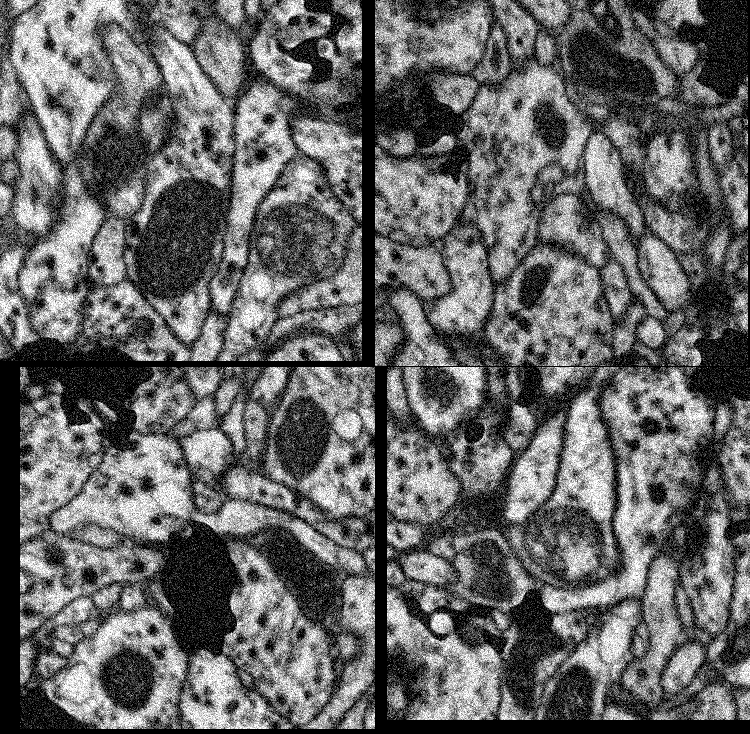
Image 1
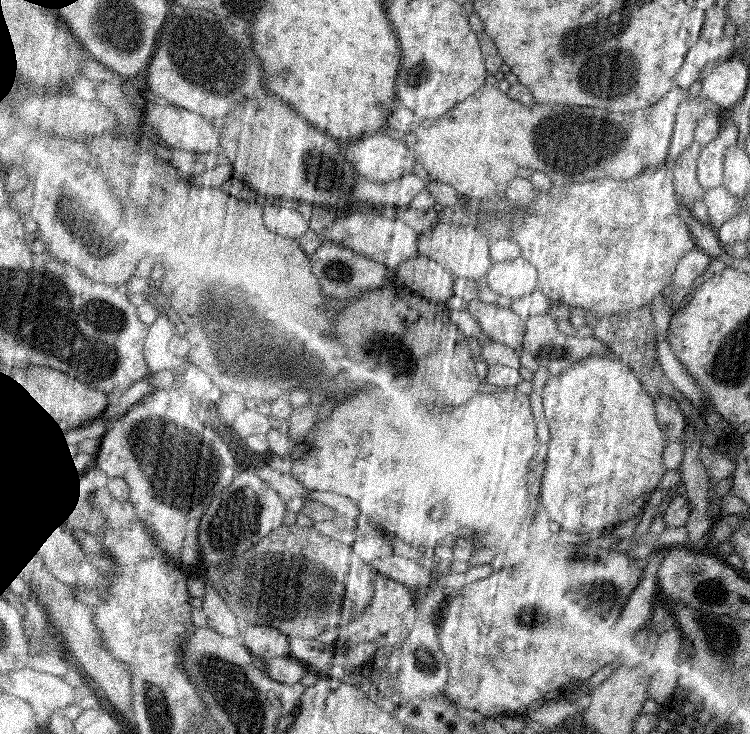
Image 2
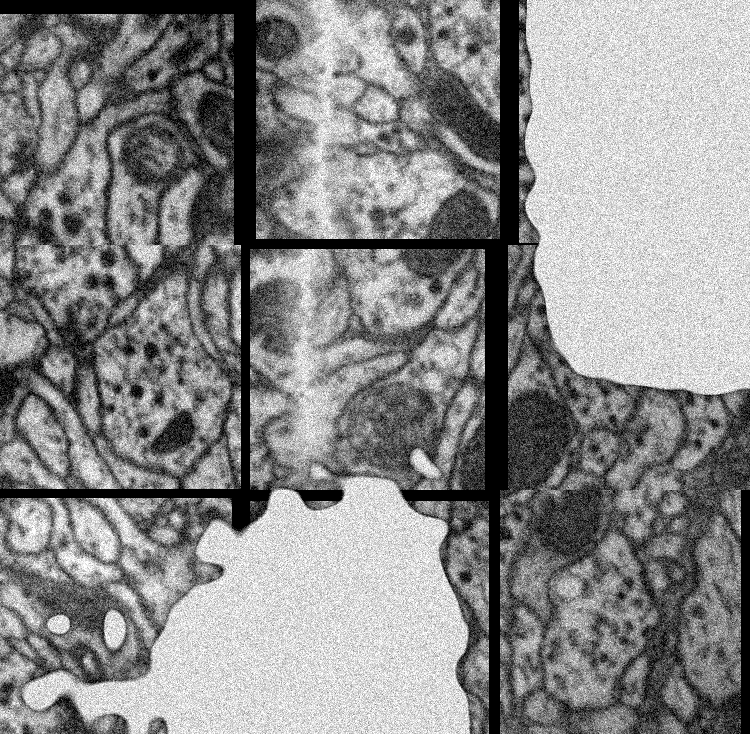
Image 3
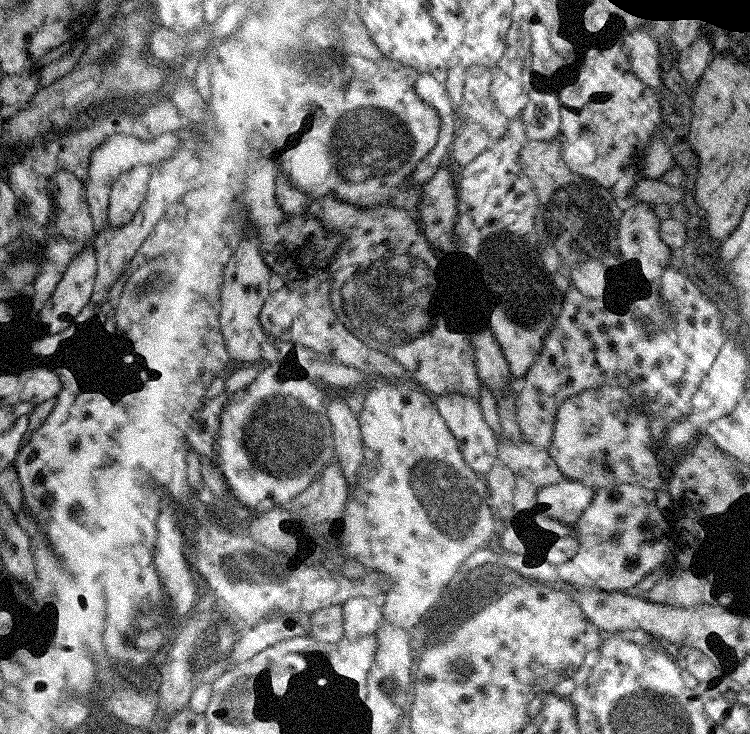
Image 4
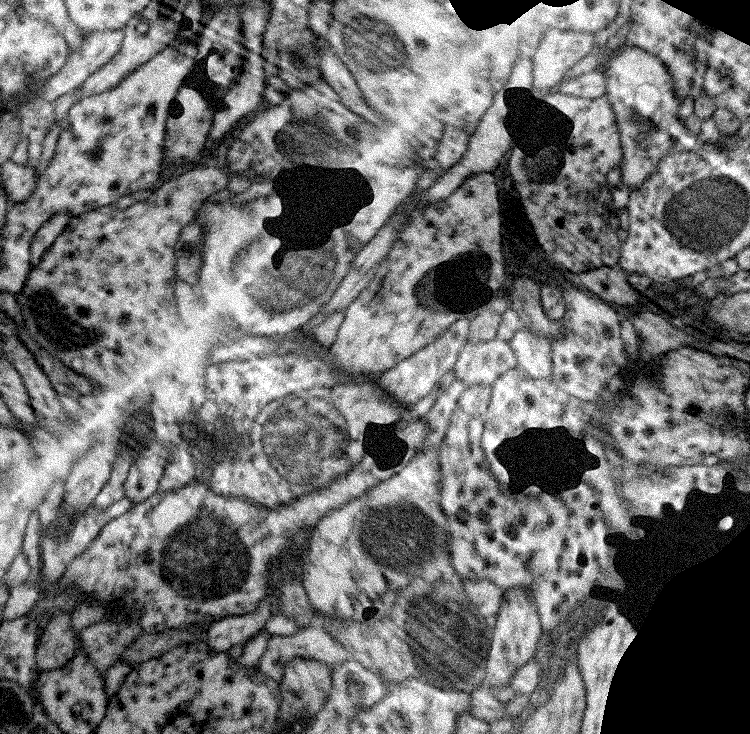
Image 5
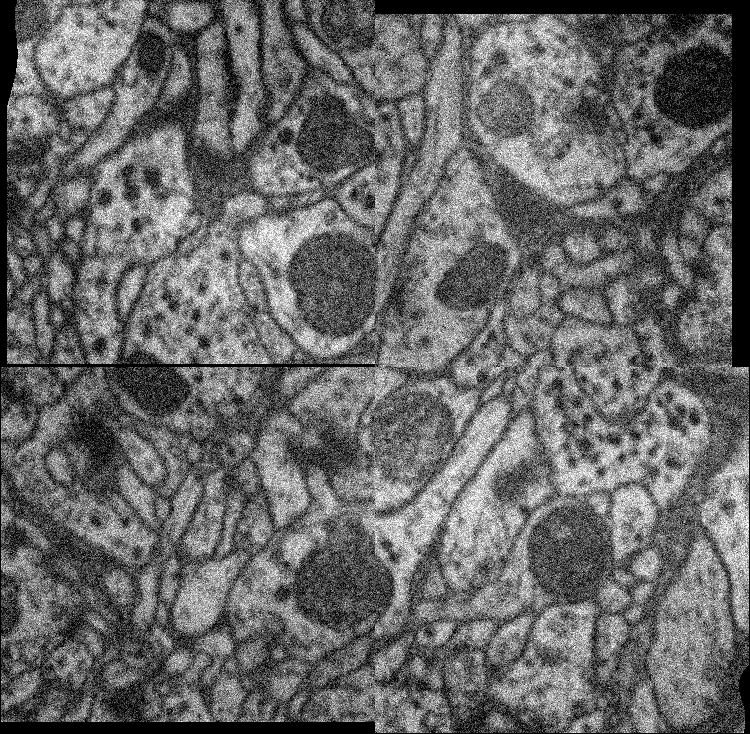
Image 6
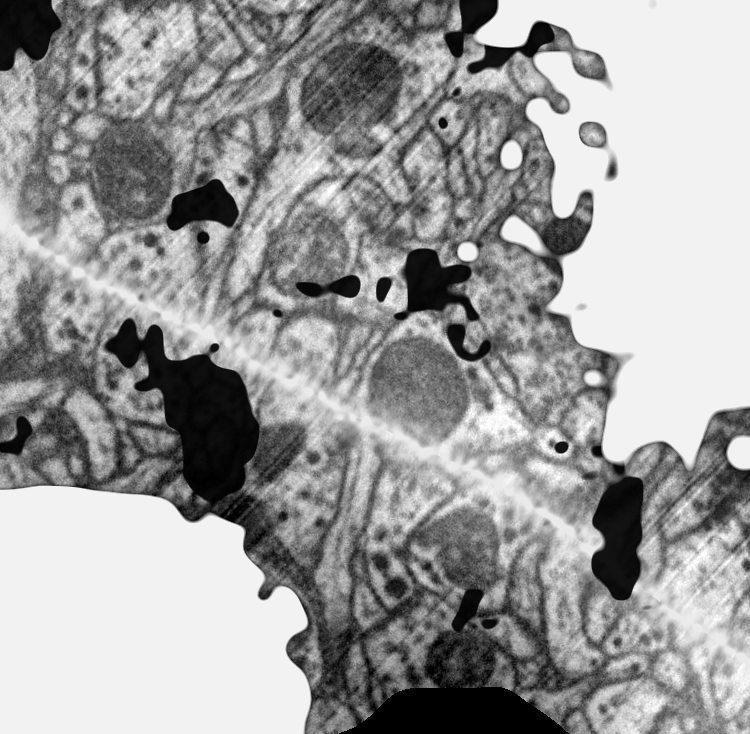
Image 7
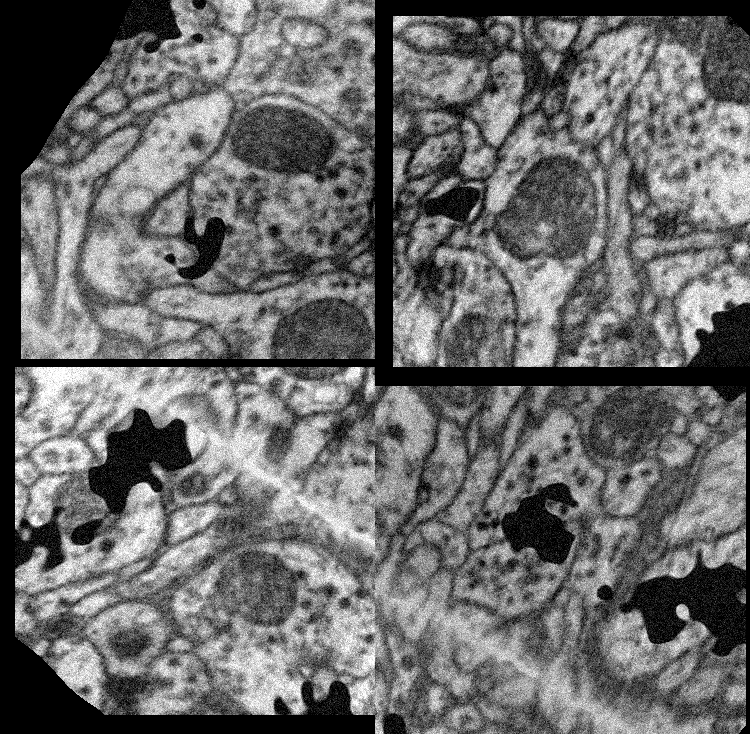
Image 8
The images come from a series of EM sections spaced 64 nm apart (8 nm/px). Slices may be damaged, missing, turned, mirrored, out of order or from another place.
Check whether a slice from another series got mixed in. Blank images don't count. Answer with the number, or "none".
2

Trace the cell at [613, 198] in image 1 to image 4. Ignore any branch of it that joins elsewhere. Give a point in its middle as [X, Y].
[125, 198]

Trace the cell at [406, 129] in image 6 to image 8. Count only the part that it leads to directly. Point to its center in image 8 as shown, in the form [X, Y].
[184, 522]

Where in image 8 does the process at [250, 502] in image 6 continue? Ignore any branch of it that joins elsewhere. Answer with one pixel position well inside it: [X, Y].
[475, 162]

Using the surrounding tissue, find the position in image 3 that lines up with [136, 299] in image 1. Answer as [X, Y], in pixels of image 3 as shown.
[574, 399]

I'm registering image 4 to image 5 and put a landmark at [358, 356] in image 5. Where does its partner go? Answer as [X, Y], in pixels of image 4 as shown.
[395, 392]

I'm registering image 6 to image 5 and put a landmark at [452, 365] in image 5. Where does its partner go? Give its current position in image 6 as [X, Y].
[505, 344]

